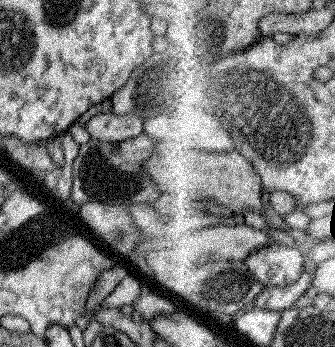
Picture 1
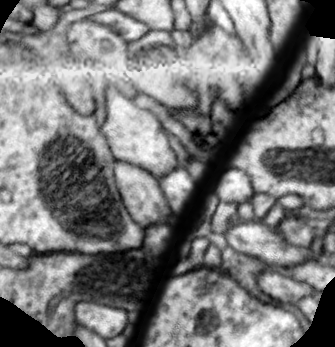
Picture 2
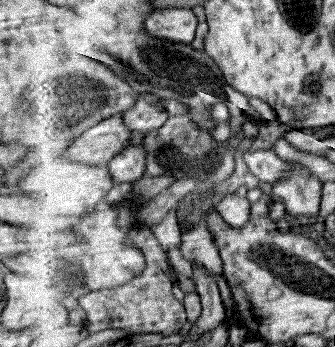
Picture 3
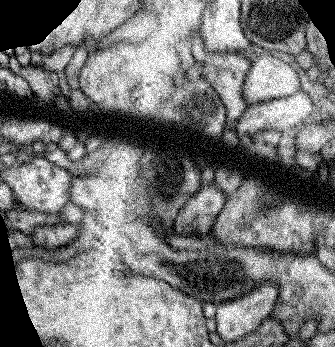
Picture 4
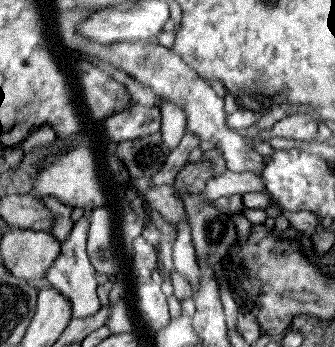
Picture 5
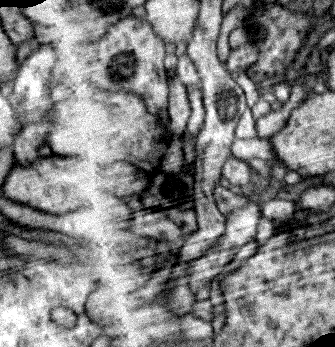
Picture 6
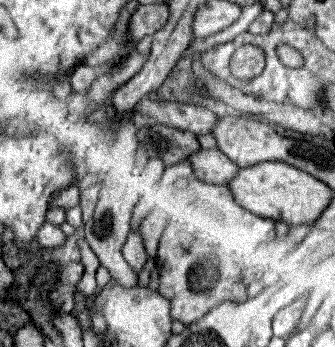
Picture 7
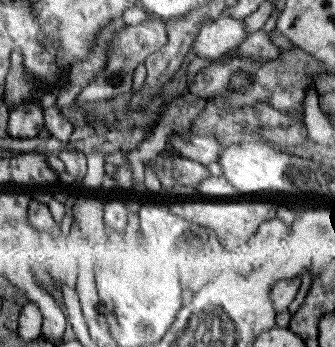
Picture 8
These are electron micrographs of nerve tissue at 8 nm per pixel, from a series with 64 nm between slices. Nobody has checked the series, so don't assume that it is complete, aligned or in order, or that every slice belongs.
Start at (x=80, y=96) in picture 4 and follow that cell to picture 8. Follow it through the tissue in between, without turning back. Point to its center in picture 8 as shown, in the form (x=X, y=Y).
(x=116, y=214)

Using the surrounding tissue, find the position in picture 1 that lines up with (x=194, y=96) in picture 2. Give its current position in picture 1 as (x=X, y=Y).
(x=201, y=250)

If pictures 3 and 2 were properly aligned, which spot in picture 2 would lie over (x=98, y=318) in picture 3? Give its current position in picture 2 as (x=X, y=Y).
(x=217, y=46)

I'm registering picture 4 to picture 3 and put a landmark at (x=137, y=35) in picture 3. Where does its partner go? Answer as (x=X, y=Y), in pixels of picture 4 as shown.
(x=269, y=290)

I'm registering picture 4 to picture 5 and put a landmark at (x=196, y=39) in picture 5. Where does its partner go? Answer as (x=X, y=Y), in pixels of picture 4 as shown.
(x=182, y=314)

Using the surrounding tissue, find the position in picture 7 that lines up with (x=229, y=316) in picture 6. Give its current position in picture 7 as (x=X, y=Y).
(x=126, y=9)

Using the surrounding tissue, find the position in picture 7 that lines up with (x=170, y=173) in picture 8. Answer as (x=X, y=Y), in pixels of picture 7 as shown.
(x=173, y=149)

